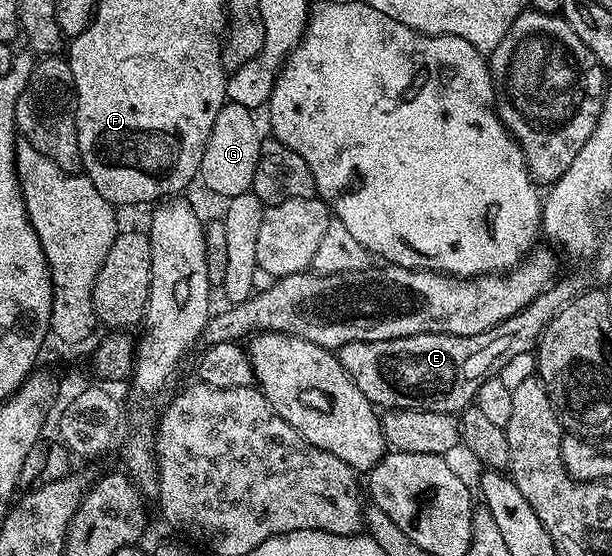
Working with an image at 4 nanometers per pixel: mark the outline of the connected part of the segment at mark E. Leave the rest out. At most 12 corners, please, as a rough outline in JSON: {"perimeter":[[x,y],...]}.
{"perimeter":[[563,277],[478,335],[348,341],[340,366],[381,410],[459,414],[585,292]]}

